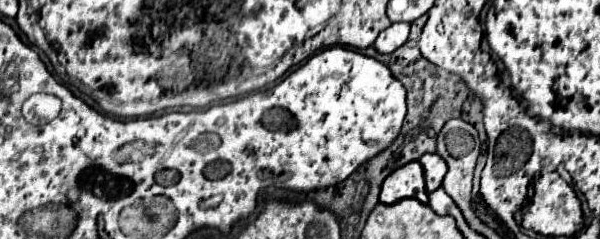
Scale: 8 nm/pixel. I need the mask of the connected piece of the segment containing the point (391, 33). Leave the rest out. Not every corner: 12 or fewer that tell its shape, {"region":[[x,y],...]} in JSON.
{"region":[[393,23],[375,39],[379,53],[393,53],[407,41],[409,23]]}

